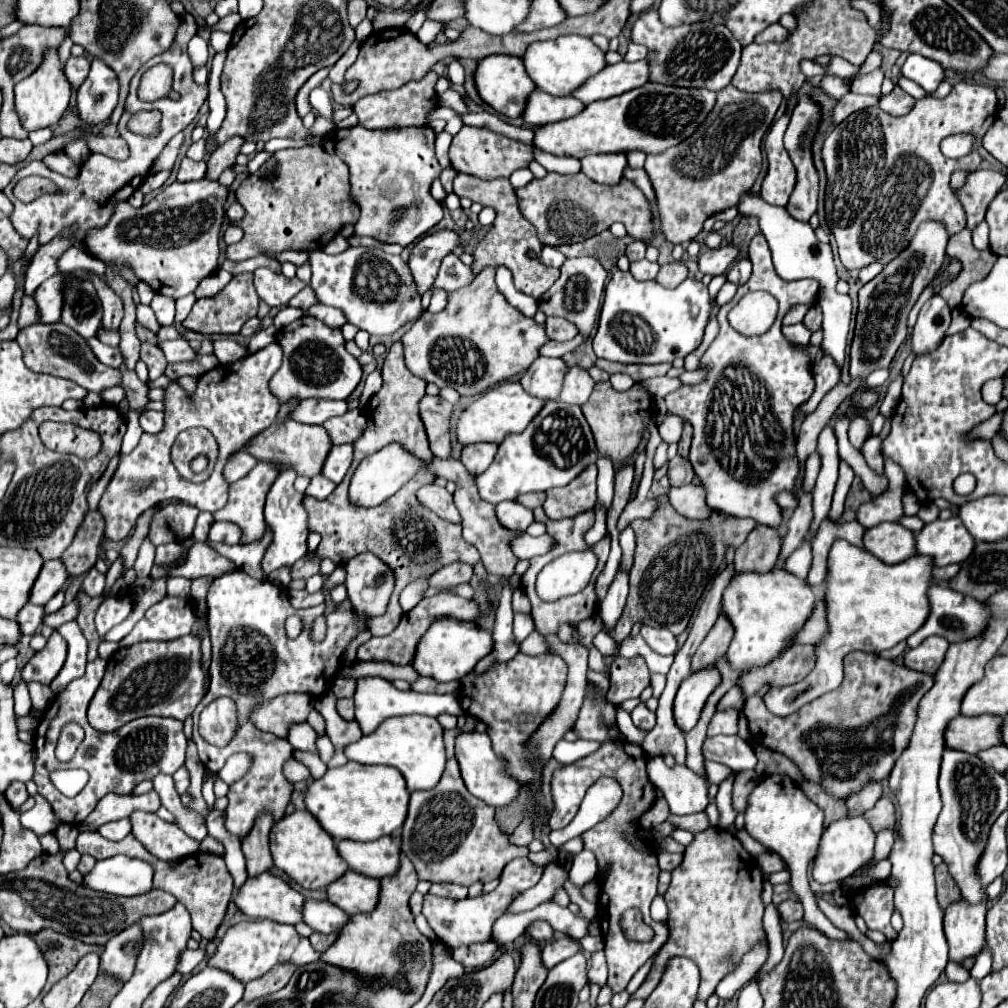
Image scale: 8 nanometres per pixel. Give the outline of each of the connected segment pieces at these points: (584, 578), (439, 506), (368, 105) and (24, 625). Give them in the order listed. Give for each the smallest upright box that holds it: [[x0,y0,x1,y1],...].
[[536,551,596,601],[418,485,462,523],[354,71,438,129],[16,603,44,635]]

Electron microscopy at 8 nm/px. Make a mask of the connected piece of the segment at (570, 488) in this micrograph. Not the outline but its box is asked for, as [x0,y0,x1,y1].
[544,465,596,519]

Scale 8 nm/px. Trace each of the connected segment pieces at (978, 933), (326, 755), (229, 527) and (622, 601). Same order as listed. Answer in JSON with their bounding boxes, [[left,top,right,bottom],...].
[[944,899,986,965],[318,737,334,761],[208,523,242,545],[600,573,628,629]]

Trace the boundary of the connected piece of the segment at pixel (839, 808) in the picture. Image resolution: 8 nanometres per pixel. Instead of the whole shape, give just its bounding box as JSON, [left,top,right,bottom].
[816,789,846,827]

